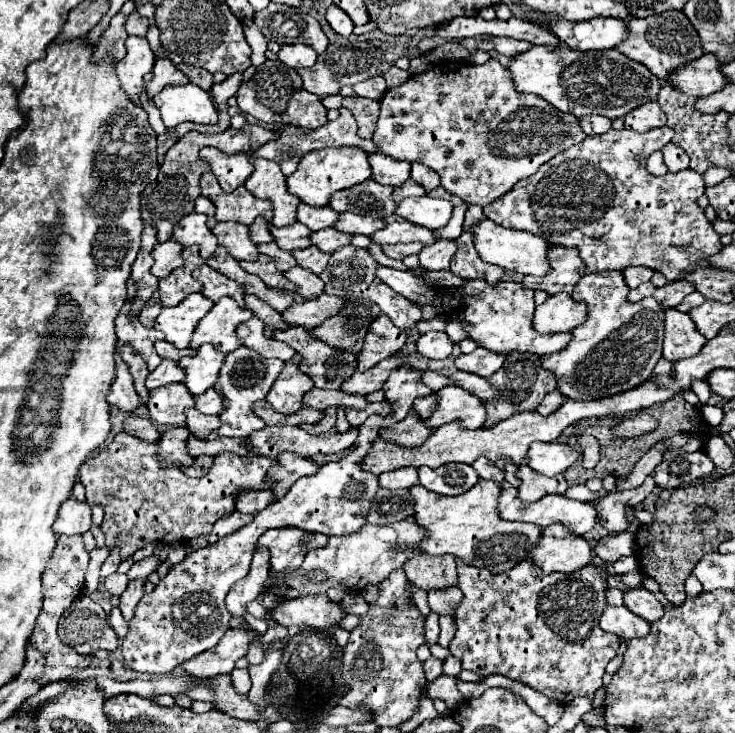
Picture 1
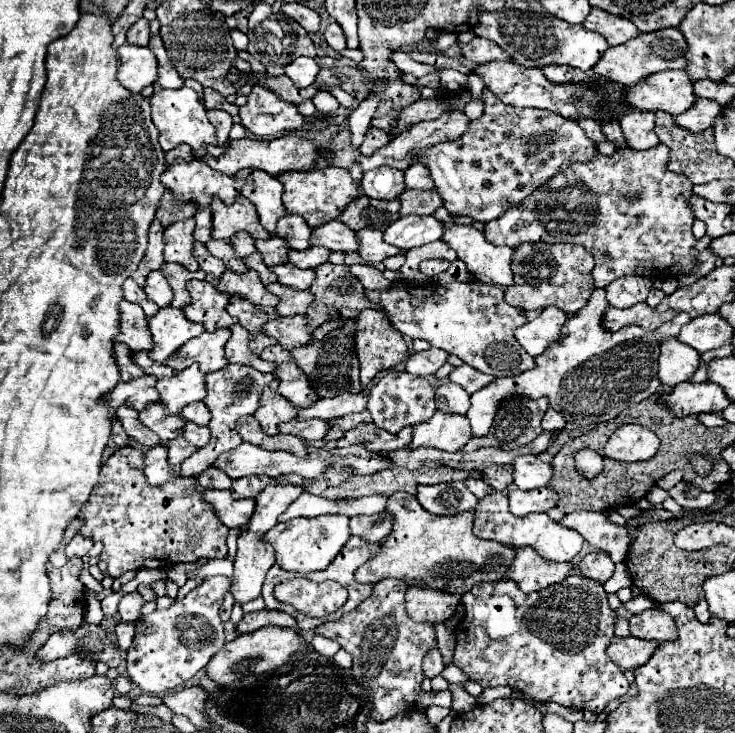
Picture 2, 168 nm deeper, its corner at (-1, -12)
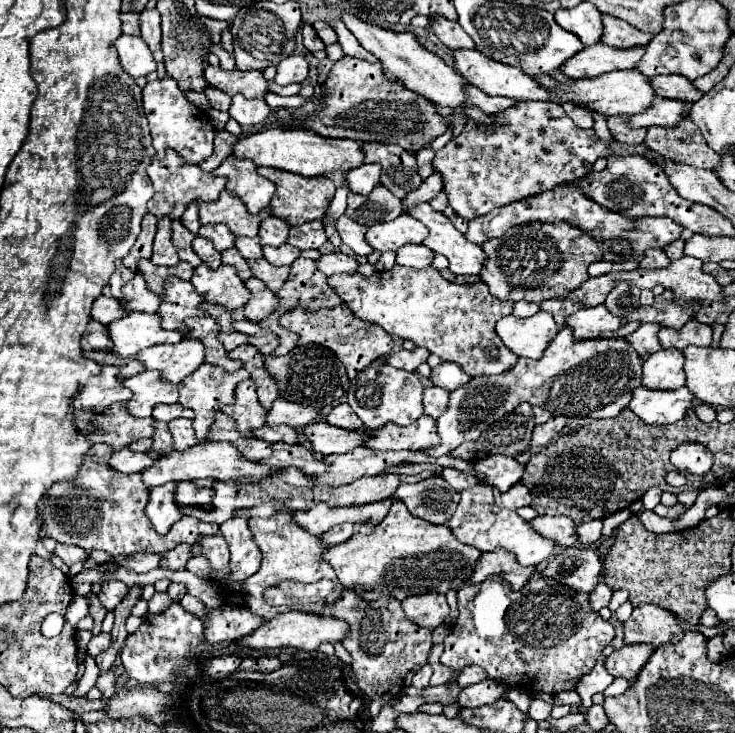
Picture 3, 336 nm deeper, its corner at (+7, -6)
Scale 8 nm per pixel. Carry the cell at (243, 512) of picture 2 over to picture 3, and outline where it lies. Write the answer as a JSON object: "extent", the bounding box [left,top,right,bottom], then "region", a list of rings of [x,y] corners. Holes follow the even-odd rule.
{"extent":[176,482,212,506],"region":[[[180,482],[176,488],[176,502],[184,506],[208,506],[212,502],[212,488],[196,488],[192,482]]]}

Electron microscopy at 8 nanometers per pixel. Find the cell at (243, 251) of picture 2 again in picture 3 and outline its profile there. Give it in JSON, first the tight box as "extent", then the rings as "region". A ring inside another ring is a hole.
{"extent":[198,224,236,252],"region":[[[224,224],[200,226],[198,236],[204,236],[204,238],[212,240],[214,248],[216,248],[216,250],[220,250],[220,252],[224,252],[224,250],[232,248],[232,246],[234,246],[234,238],[236,238],[236,236],[234,236],[234,234],[224,226]]]}

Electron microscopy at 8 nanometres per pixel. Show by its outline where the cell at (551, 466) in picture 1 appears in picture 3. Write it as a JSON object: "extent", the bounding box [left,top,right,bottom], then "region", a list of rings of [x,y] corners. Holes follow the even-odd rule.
{"extent":[474,454,524,492],"region":[[[494,454],[476,460],[474,470],[486,476],[486,484],[496,486],[502,492],[508,492],[516,482],[520,482],[524,474],[524,464],[520,464],[516,458]]]}

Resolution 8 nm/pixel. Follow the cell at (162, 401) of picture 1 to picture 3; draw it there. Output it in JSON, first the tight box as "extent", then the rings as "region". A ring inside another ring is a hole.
{"extent":[88,402,154,450],"region":[[[116,402],[116,406],[110,406],[104,414],[96,416],[94,422],[100,432],[88,434],[88,438],[92,442],[110,444],[114,450],[122,450],[122,446],[128,446],[132,440],[154,434],[154,418],[132,418],[124,402]]]}

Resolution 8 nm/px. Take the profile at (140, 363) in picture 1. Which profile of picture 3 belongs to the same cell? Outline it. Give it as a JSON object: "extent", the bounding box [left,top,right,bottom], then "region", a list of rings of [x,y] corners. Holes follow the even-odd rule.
{"extent":[82,320,112,352],"region":[[[92,320],[82,336],[82,350],[88,352],[88,350],[110,350],[110,348],[112,348],[112,338],[108,338],[108,328]]]}

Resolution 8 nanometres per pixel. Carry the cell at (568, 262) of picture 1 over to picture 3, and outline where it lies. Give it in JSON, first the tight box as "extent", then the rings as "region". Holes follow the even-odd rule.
{"extent":[480,222,612,304],"region":[[[530,222],[524,226],[514,226],[500,238],[484,242],[482,248],[488,254],[488,260],[484,262],[480,278],[488,284],[490,294],[500,300],[526,300],[536,304],[550,298],[566,298],[590,278],[586,272],[588,264],[602,260],[602,254],[612,250],[608,242],[598,242],[568,222]]]}

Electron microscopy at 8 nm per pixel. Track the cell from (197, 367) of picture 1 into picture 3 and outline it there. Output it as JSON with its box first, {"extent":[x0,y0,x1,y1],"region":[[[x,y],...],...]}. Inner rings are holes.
{"extent":[124,370,178,418],"region":[[[148,370],[142,372],[138,376],[126,378],[124,386],[128,386],[134,396],[132,400],[126,402],[126,408],[130,410],[132,416],[138,418],[146,418],[152,414],[152,408],[156,404],[174,404],[178,402],[178,384],[170,384],[170,382],[160,382],[160,374],[156,374],[156,370]]]}

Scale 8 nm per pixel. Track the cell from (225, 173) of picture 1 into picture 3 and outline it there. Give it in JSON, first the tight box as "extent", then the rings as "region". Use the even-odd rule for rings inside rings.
{"extent":[148,150,226,220],"region":[[[166,150],[164,156],[156,156],[148,168],[148,176],[156,188],[156,194],[148,202],[148,212],[152,212],[156,218],[170,216],[172,220],[178,220],[190,202],[194,202],[194,200],[212,202],[220,196],[220,192],[226,186],[226,178],[208,174],[208,172],[200,170],[200,166],[192,166],[192,164],[184,162],[184,158],[180,158],[180,154],[174,154],[174,150]]]}

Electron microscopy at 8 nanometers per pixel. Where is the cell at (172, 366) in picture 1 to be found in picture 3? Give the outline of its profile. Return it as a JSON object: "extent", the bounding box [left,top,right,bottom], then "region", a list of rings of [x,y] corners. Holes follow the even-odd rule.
{"extent":[74,366,132,412],"region":[[[104,366],[102,372],[90,378],[74,398],[76,410],[96,410],[104,412],[114,402],[128,402],[132,392],[124,388],[122,378],[118,376],[118,366]]]}

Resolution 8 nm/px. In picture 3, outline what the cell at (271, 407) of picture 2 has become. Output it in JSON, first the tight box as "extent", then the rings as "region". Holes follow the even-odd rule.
{"extent":[220,380,268,438],"region":[[[244,380],[240,382],[240,386],[236,386],[236,404],[222,406],[220,410],[238,422],[238,430],[246,438],[250,438],[252,432],[264,424],[264,418],[268,414],[260,406],[256,398],[256,386],[252,386],[250,380]]]}

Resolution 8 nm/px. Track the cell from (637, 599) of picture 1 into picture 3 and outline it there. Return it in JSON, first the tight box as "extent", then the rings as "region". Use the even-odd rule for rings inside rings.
{"extent":[624,604,682,644],"region":[[[644,604],[636,606],[632,616],[624,622],[624,642],[626,644],[668,644],[678,642],[682,638],[682,630],[678,628],[674,614],[656,606]]]}

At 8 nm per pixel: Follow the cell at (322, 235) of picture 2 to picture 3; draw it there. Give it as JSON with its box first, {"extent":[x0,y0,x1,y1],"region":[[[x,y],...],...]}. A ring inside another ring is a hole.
{"extent":[288,220,328,250],"region":[[[322,220],[306,222],[306,224],[302,224],[302,226],[292,226],[290,238],[288,238],[288,244],[296,246],[296,248],[300,248],[300,250],[320,248],[324,242],[328,242],[328,238],[326,238]]]}

